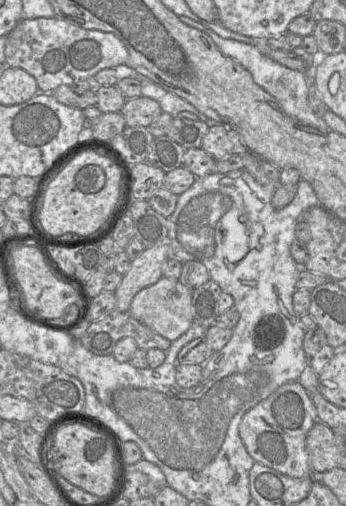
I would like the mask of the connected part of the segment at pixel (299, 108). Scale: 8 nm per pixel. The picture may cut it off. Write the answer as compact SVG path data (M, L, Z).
M178 16L180 21L184 24L193 27L207 34L215 43L217 48L226 56L234 59L245 67L250 74L254 82L263 88L266 92L272 95L279 103L283 112L289 117L297 120L300 124L313 127L321 132L328 132L329 126L326 124L323 118L318 117L311 109L308 102L308 84L304 72L287 68L273 59L264 55L255 46L239 42L232 39L224 39L216 34L206 26L186 17Z

